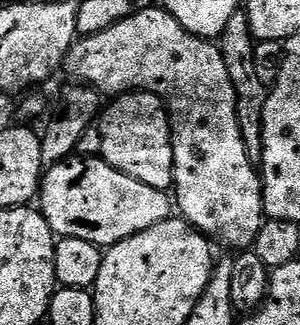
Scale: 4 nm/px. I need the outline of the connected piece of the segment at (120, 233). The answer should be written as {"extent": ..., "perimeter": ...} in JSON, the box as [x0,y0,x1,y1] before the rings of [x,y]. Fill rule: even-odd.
{"extent":[39,157,175,249],"perimeter":[[[70,157],[64,163],[52,164],[44,172],[39,210],[54,236],[79,237],[108,249],[127,237],[135,237],[135,233],[143,233],[143,229],[172,218],[175,203],[168,192],[135,181],[135,177],[115,169],[100,157]]]}

